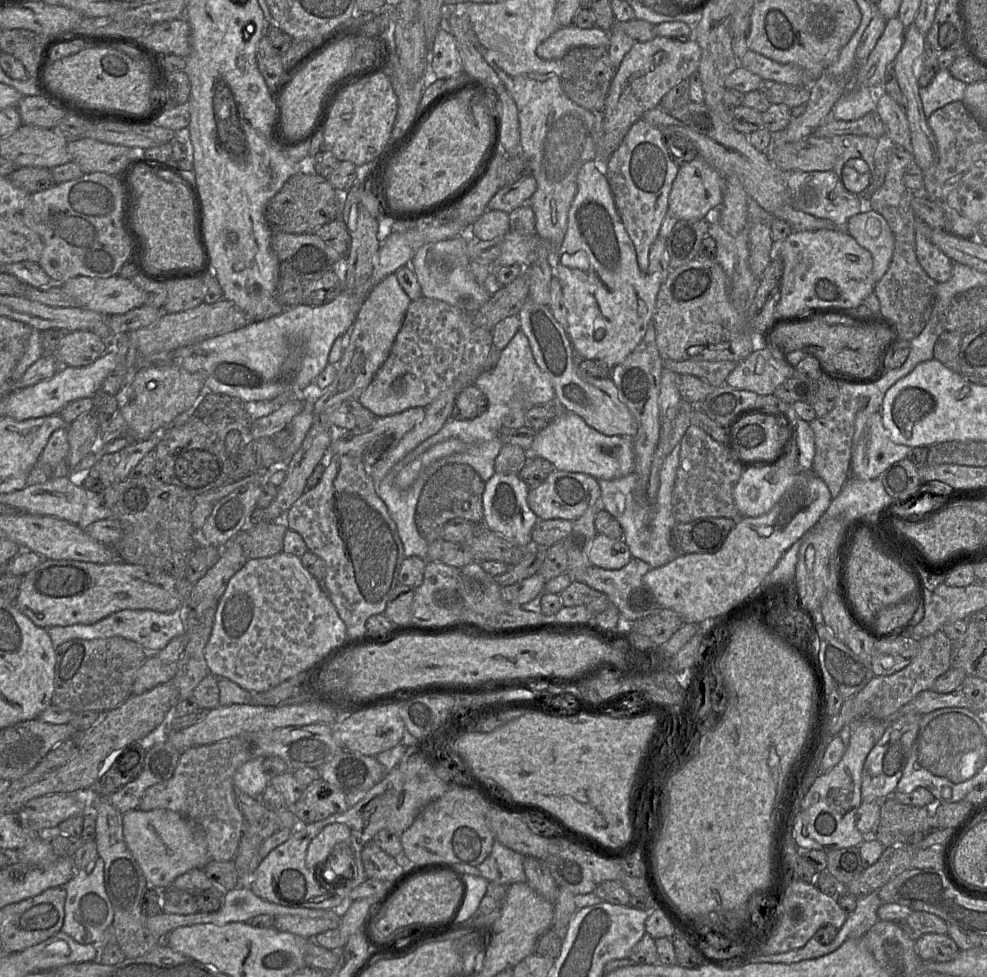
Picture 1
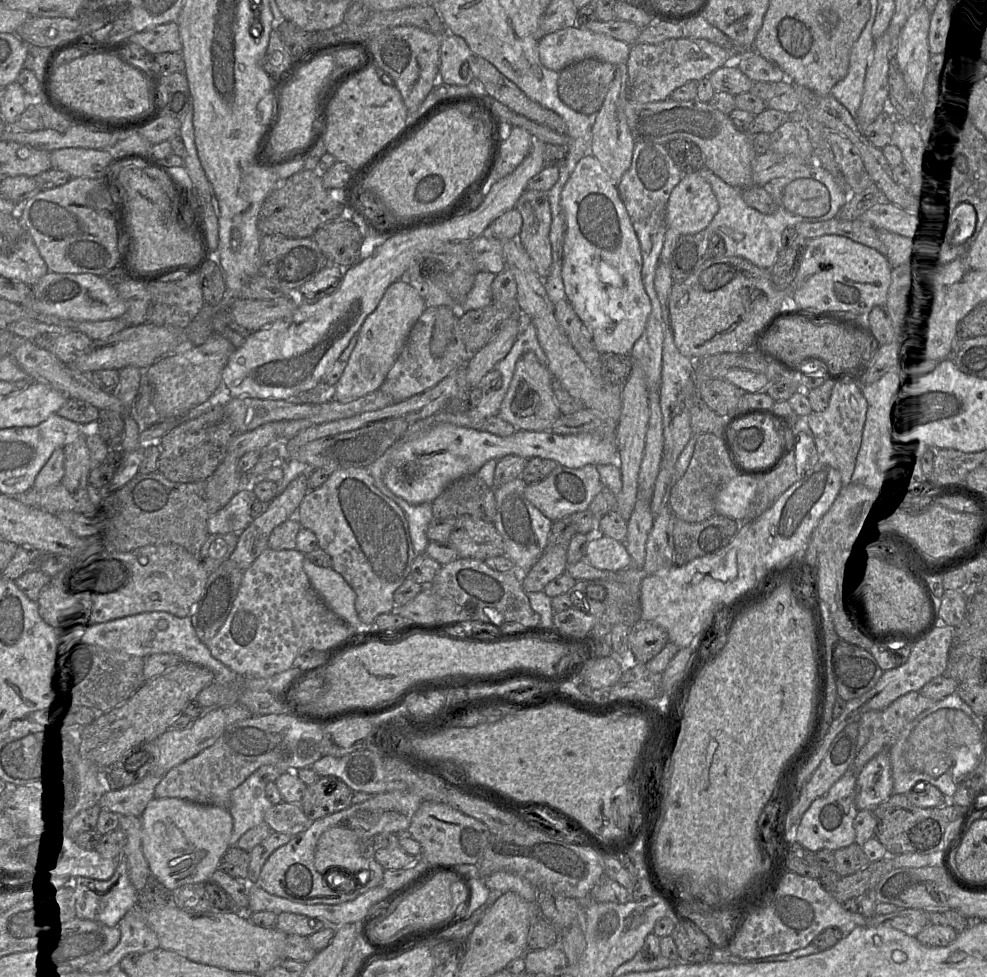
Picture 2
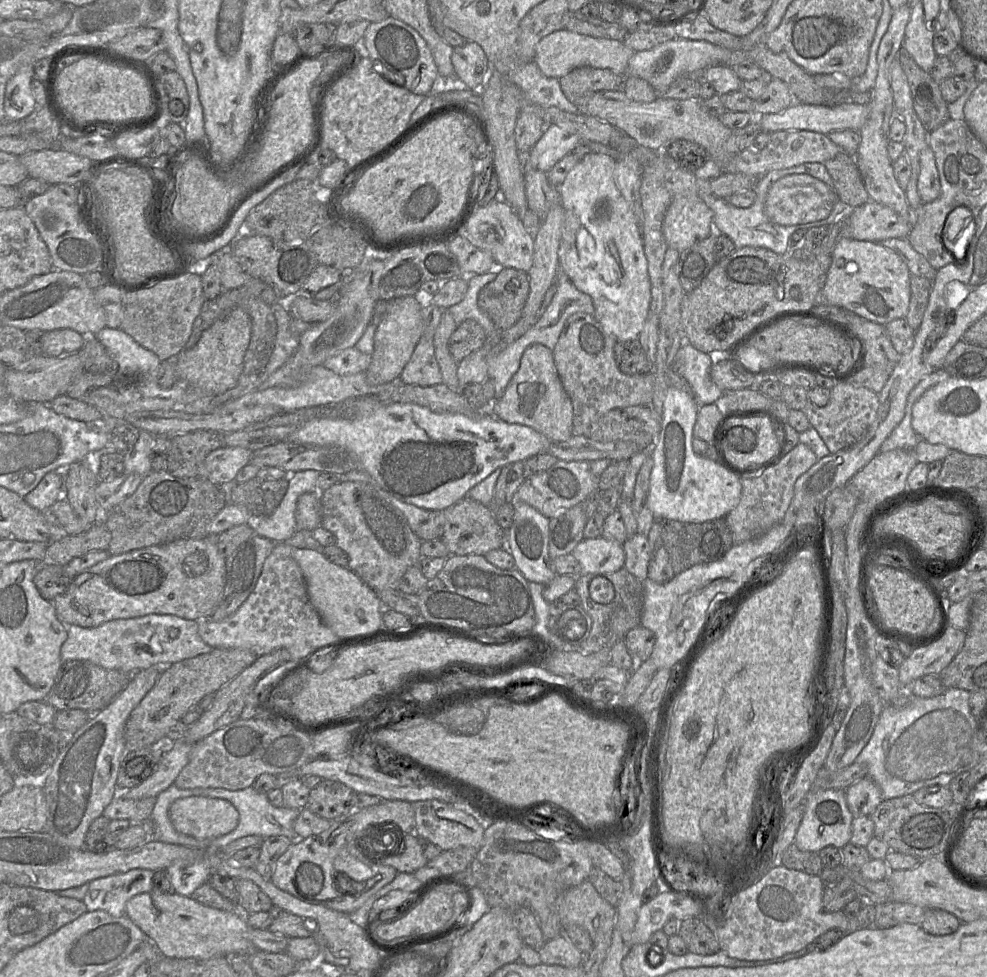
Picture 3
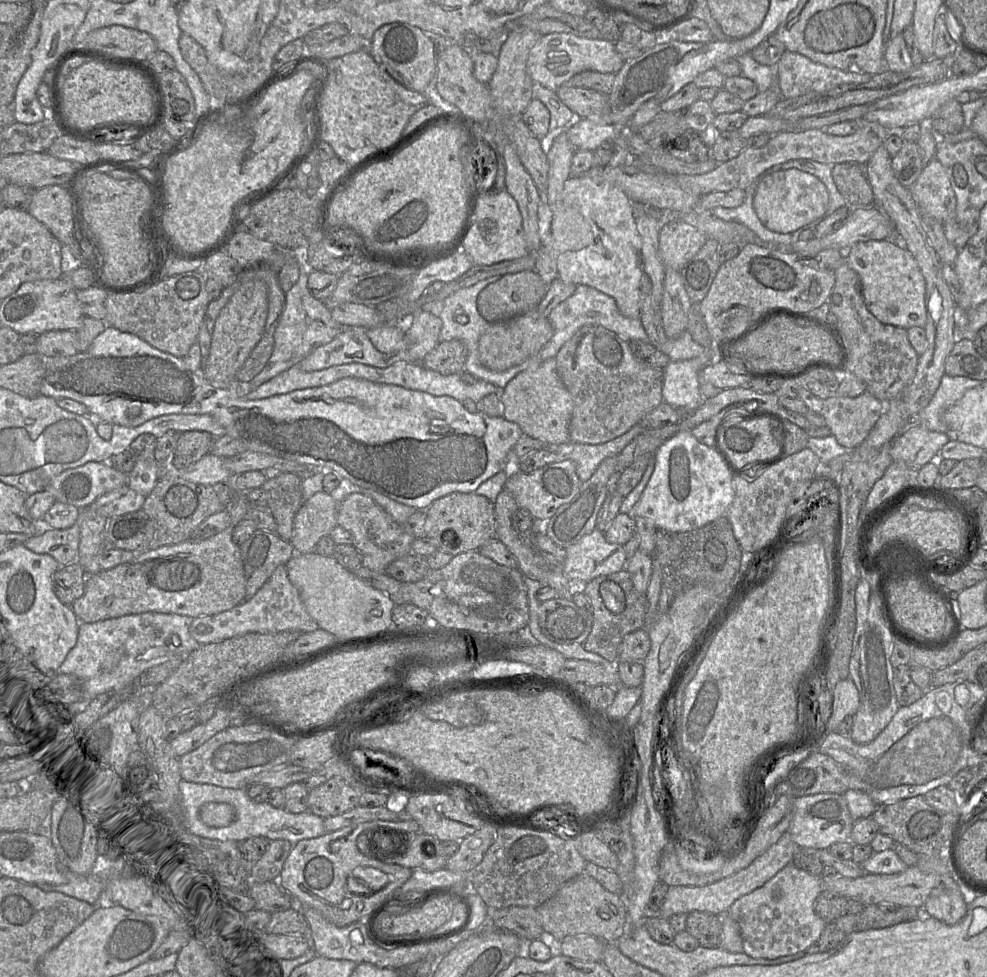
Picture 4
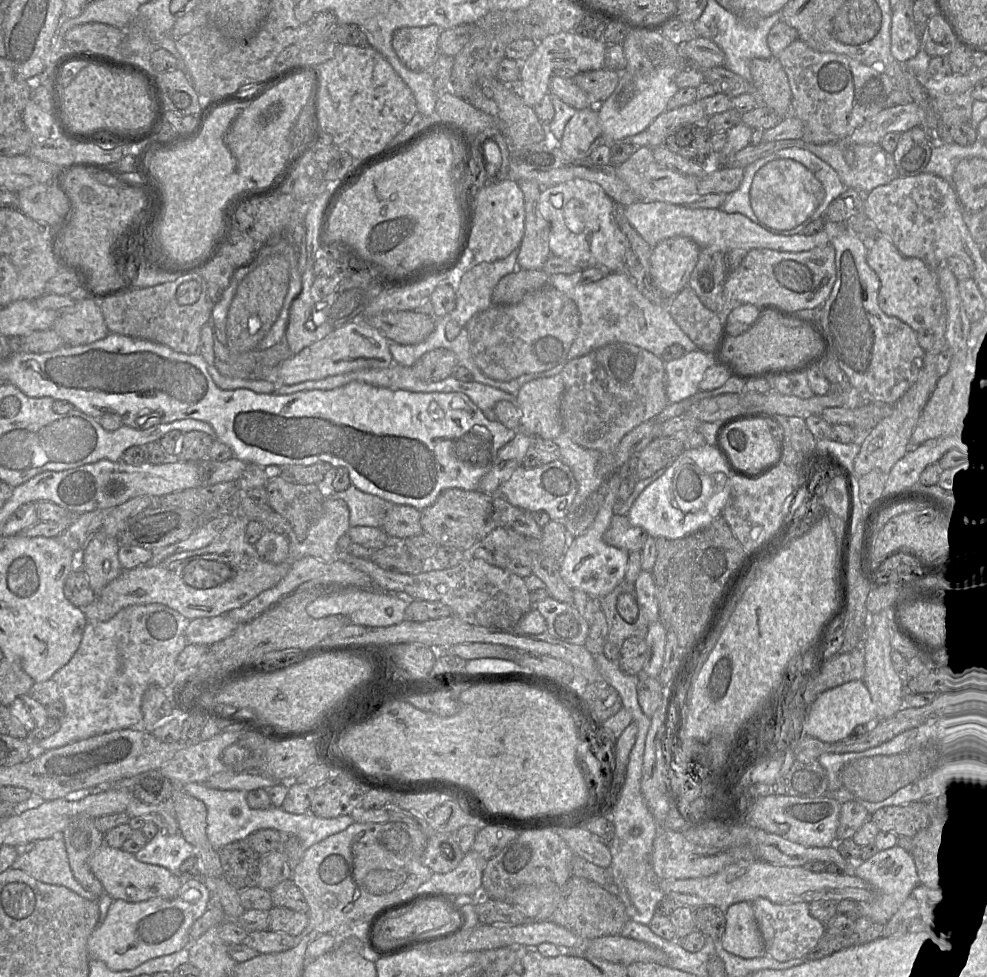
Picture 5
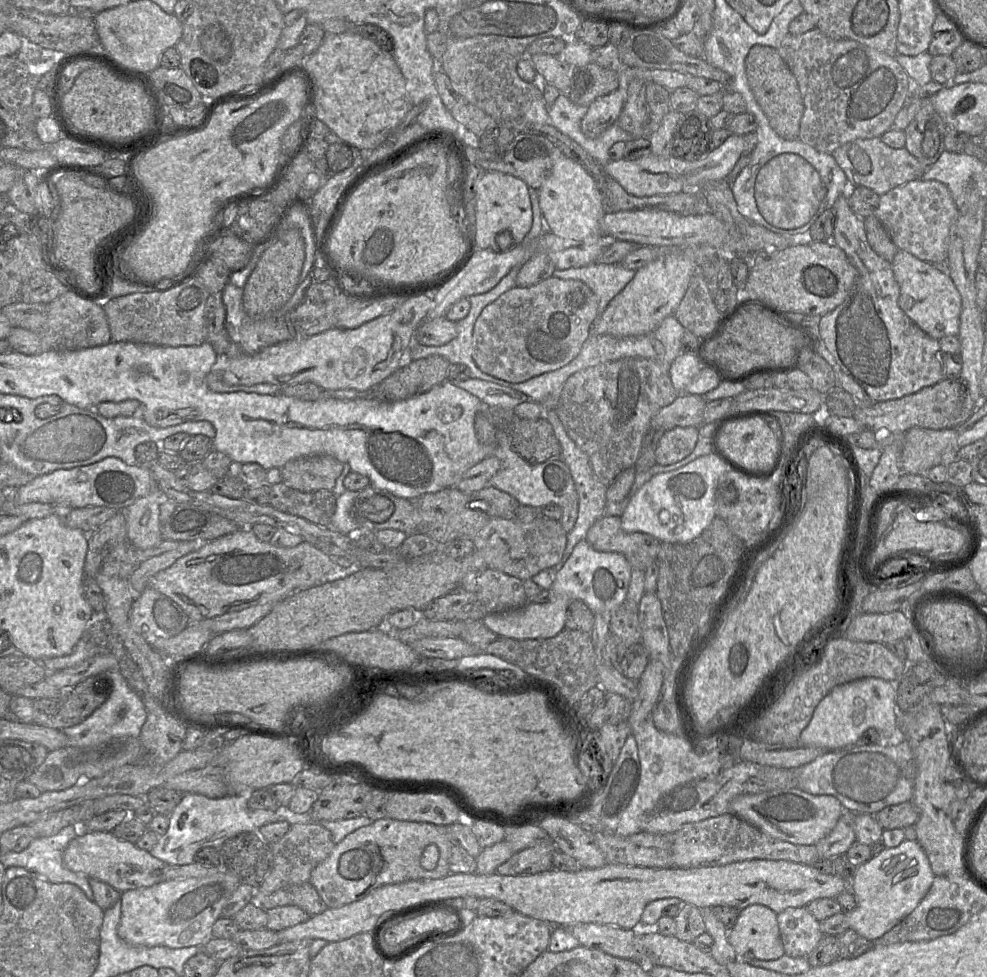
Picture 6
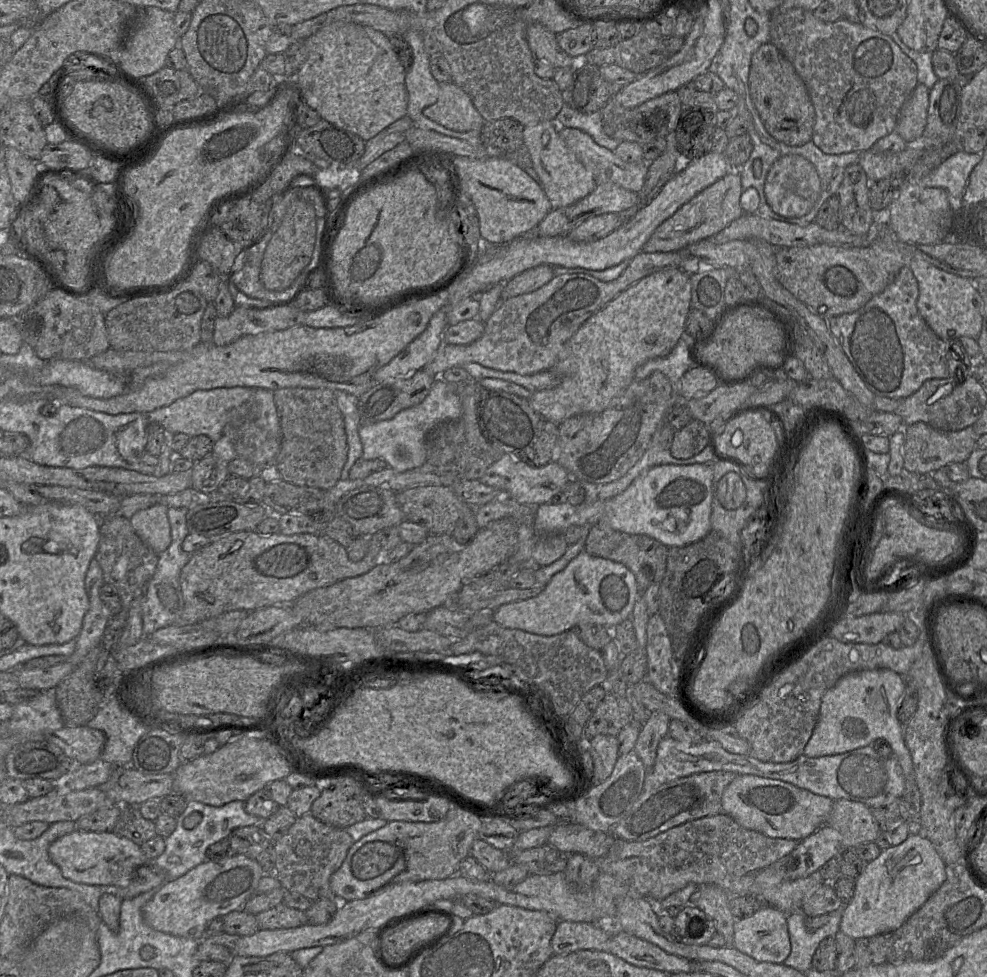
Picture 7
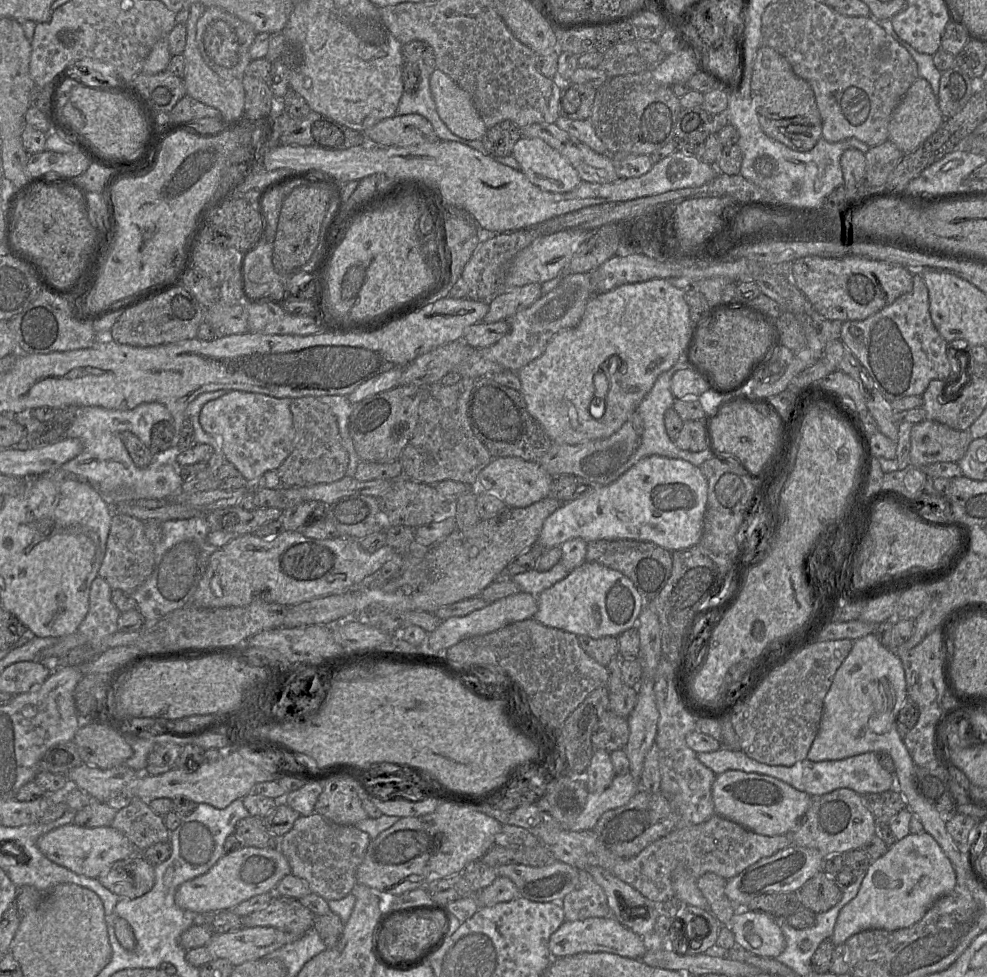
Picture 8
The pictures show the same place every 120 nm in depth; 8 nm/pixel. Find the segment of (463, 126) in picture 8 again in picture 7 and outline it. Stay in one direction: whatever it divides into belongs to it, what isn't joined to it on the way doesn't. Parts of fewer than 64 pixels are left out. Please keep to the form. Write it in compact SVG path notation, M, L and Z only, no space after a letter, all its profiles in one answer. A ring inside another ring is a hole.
M453 82L439 83L437 102L425 108L423 114L444 128L458 132L481 130L486 123L471 97Z

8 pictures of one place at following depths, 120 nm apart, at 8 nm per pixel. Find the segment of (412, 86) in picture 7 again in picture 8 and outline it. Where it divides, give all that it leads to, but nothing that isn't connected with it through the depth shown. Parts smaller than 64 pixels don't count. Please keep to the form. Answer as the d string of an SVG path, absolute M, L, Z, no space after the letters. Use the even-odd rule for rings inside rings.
M422 61L417 63L420 69L420 82L415 91L404 91L399 101L396 115L419 114L432 124L440 140L458 142L483 154L487 153L482 139L465 140L456 136L440 119L430 88L431 74L429 68Z

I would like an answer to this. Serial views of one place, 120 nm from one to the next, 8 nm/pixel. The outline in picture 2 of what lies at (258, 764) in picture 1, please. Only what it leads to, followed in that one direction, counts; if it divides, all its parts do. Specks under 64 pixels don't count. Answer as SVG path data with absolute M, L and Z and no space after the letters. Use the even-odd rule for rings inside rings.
M255 771L232 790L229 811L233 817L233 830L229 846L235 846L245 832L264 822L265 812L274 805L266 797L265 787L266 782Z

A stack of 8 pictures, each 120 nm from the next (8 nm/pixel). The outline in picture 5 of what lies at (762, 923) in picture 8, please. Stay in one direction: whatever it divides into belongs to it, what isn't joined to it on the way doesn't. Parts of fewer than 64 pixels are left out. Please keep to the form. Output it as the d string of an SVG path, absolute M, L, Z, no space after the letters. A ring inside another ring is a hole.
M738 902L725 910L726 927L721 946L736 956L752 959L765 955L765 946L750 902Z

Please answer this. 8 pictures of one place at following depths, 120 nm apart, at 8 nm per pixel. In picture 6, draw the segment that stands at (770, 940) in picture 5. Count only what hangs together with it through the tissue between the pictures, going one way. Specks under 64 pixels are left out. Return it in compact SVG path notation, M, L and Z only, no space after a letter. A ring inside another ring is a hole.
M805 907L787 908L777 914L784 955L791 958L810 954L824 936L819 922Z

